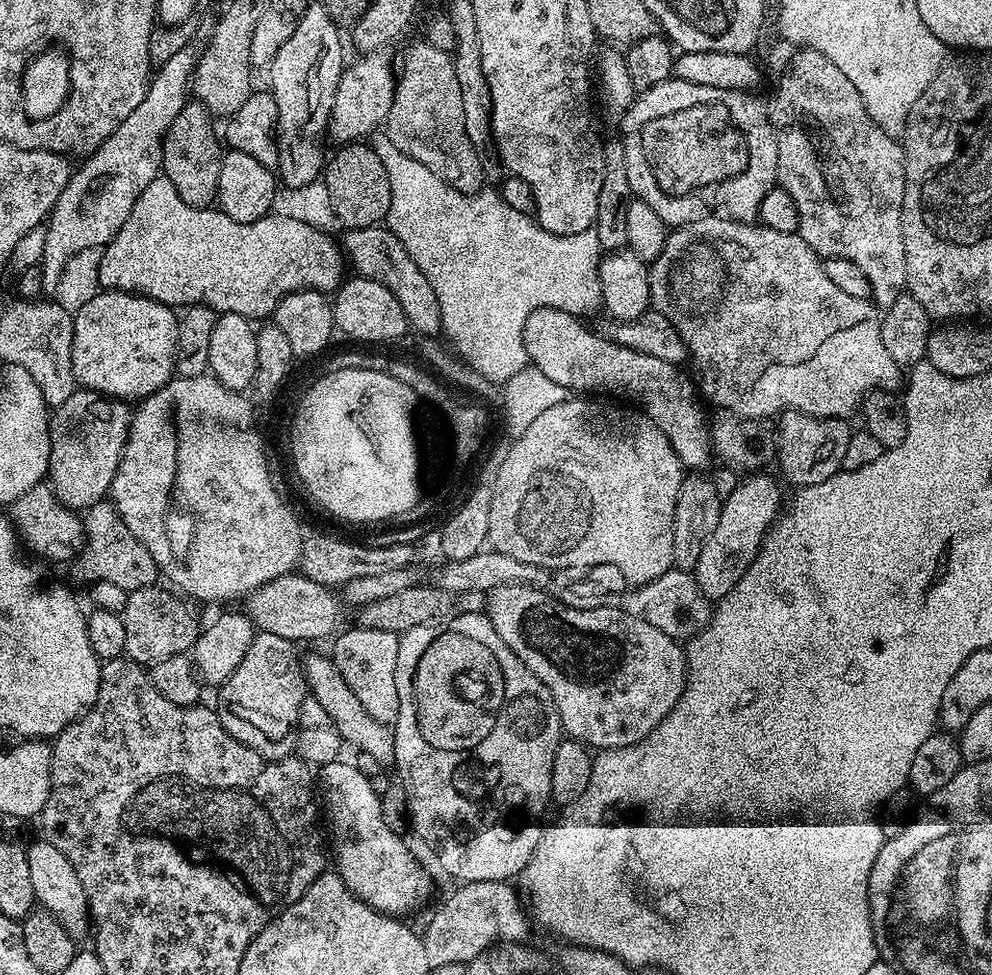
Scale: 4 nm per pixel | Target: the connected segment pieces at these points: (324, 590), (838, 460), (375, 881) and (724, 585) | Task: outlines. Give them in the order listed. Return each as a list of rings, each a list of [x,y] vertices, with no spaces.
[[[303,574],[279,576],[248,593],[246,614],[253,625],[266,634],[278,634],[278,638],[293,642],[320,640],[323,636],[331,637],[337,631],[336,623],[340,620],[342,600],[332,592],[335,591],[329,585],[314,582]]]
[[[782,412],[775,425],[776,433],[776,459],[780,464],[786,479],[792,486],[817,484],[826,482],[834,473],[841,471],[842,458],[846,446],[850,443],[853,429],[848,420],[835,420],[834,418],[814,418],[810,414],[801,412]]]
[[[341,758],[319,765],[318,788],[324,791],[322,808],[328,811],[328,824],[332,827],[330,852],[336,855],[334,868],[348,889],[387,916],[404,918],[407,912],[422,907],[432,892],[432,880],[404,845],[405,837],[382,822],[380,796],[374,794],[371,779],[359,763]]]
[[[768,474],[745,475],[741,479],[744,481],[741,484],[739,481],[732,491],[723,497],[720,513],[718,514],[718,526],[714,526],[713,532],[710,533],[710,538],[704,540],[702,554],[698,554],[698,562],[694,569],[698,590],[702,590],[702,594],[708,600],[718,602],[726,594],[730,594],[730,590],[736,585],[738,578],[742,578],[742,574],[746,574],[746,570],[752,564],[753,558],[758,554],[758,550],[764,541],[764,533],[772,527],[774,518],[779,517],[782,511],[780,488],[776,485],[774,477],[764,475]]]

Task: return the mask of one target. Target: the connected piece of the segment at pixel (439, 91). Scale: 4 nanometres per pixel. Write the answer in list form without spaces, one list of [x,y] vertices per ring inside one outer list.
[[[426,42],[412,44],[404,52],[404,69],[399,69],[394,100],[386,121],[386,135],[402,154],[422,162],[426,170],[438,174],[442,182],[459,192],[474,193],[485,187],[482,162],[466,138],[466,122],[462,118],[462,90],[454,78],[452,57],[434,50]]]

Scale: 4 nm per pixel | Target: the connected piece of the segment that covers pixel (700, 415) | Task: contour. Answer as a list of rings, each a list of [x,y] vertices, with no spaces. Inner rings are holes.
[[[540,307],[534,311],[531,312],[527,316],[527,320],[524,323],[523,326],[523,346],[524,346],[524,353],[525,357],[529,360],[529,363],[535,367],[537,367],[540,372],[543,372],[543,374],[546,375],[549,379],[553,380],[554,382],[557,382],[557,384],[560,384],[560,386],[564,386],[568,388],[571,392],[578,392],[578,390],[582,390],[584,394],[588,394],[591,392],[588,392],[590,390],[596,390],[598,394],[604,394],[600,392],[608,392],[610,394],[614,394],[616,396],[624,396],[626,399],[625,401],[631,402],[633,405],[636,405],[643,413],[644,415],[650,417],[650,419],[654,422],[656,426],[664,434],[666,434],[667,440],[670,442],[670,444],[674,448],[674,452],[678,454],[678,458],[680,460],[680,464],[688,470],[702,470],[710,460],[712,460],[712,451],[711,451],[711,440],[709,438],[709,421],[707,413],[703,412],[700,404],[701,401],[697,398],[698,390],[695,386],[695,383],[693,382],[693,379],[685,372],[685,374],[682,372],[684,371],[679,365],[668,363],[662,360],[662,358],[655,358],[653,355],[650,354],[642,354],[641,351],[632,350],[629,347],[622,346],[620,343],[616,342],[615,339],[612,339],[611,337],[604,338],[598,334],[596,334],[594,331],[590,330],[588,327],[584,326],[582,324],[582,320],[573,315],[570,312],[562,311],[560,308],[554,308],[554,307]]]

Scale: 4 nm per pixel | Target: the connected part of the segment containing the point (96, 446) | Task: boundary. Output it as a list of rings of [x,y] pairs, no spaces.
[[[80,388],[51,413],[47,483],[67,508],[87,510],[112,491],[114,474],[126,446],[132,412],[125,401]]]

